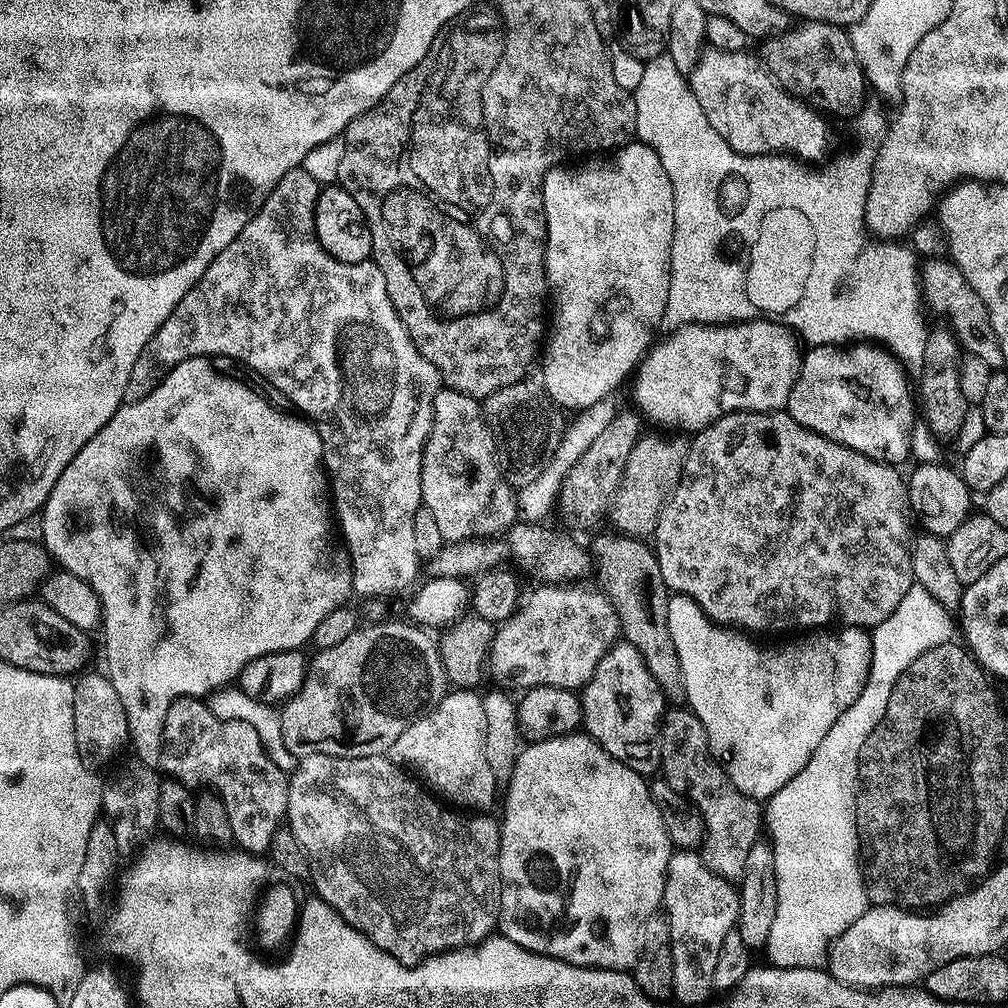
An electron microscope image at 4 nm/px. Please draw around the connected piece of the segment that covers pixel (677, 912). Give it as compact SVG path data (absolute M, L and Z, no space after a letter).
M676 850L668 860L664 879L663 915L668 917L670 938L672 939L672 961L674 962L674 986L672 994L675 1003L700 1004L718 984L715 976L718 956L722 954L722 944L726 936L737 927L740 919L740 893L733 883L714 874L702 862L699 851Z

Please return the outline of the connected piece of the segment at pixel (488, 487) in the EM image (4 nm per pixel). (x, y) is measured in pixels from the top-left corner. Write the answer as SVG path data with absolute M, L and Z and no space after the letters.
M447 386L441 387L434 395L430 398L430 415L432 418L432 429L430 434L426 438L424 443L424 453L422 454L422 474L420 475L420 499L422 504L430 508L434 519L439 529L441 530L442 538L444 542L451 542L454 540L468 540L475 538L486 538L491 536L494 532L500 532L500 534L507 533L508 529L513 524L517 523L518 511L517 511L517 499L514 497L514 489L512 485L507 484L501 475L500 467L496 461L496 447L492 442L492 435L490 434L488 427L484 424L484 414L482 411L482 404L477 397L467 396L462 394L458 390L449 388Z

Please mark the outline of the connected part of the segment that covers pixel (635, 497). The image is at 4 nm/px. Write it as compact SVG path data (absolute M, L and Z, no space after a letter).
M641 435L634 450L626 458L626 466L620 475L614 495L612 520L624 538L648 538L658 526L658 514L666 506L672 492L678 486L684 469L684 459L688 457L690 444L684 440L662 440L654 436Z

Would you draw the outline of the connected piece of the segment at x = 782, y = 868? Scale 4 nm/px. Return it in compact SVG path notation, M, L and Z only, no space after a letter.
M860 749L853 752L817 752L810 754L810 762L782 786L766 802L766 830L772 834L770 843L774 850L774 870L778 882L778 914L774 914L774 926L770 926L770 936L766 945L767 963L778 968L818 968L829 959L830 949L841 934L869 908L870 901L864 889L864 874L860 870L860 839L856 837L856 786L860 783L858 762Z

